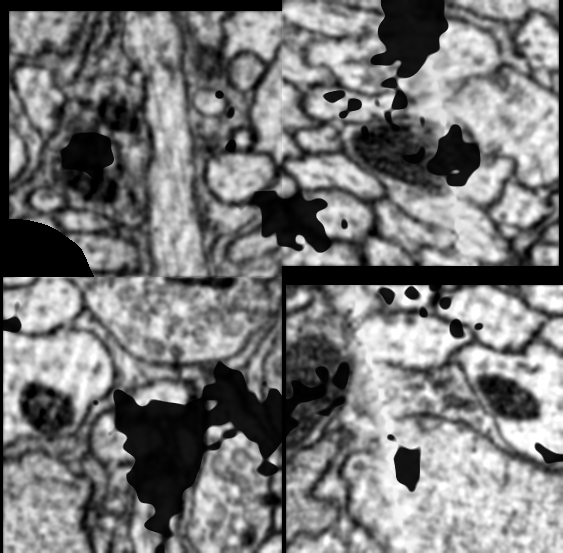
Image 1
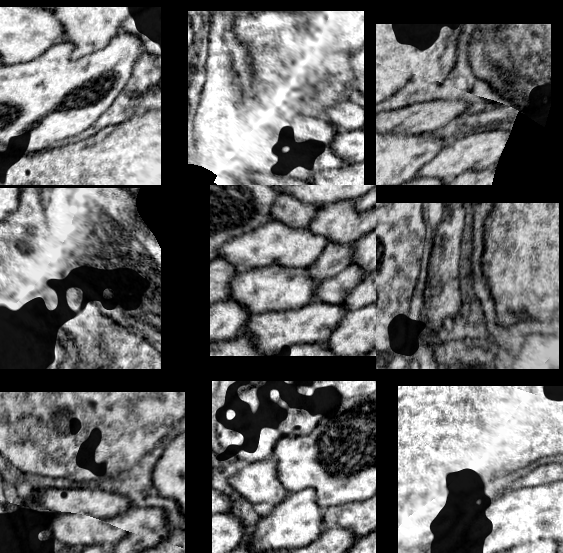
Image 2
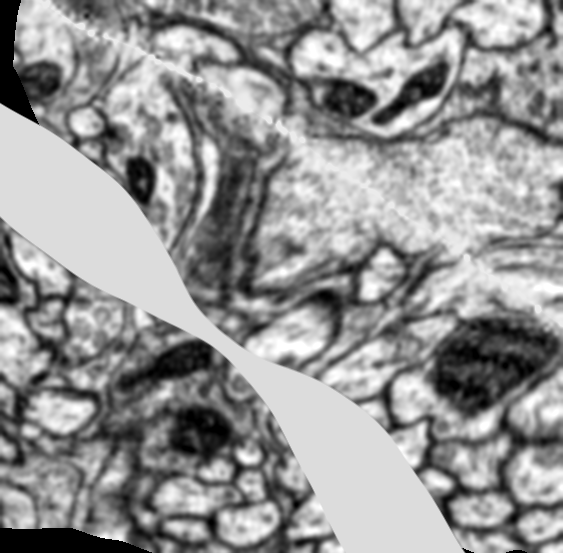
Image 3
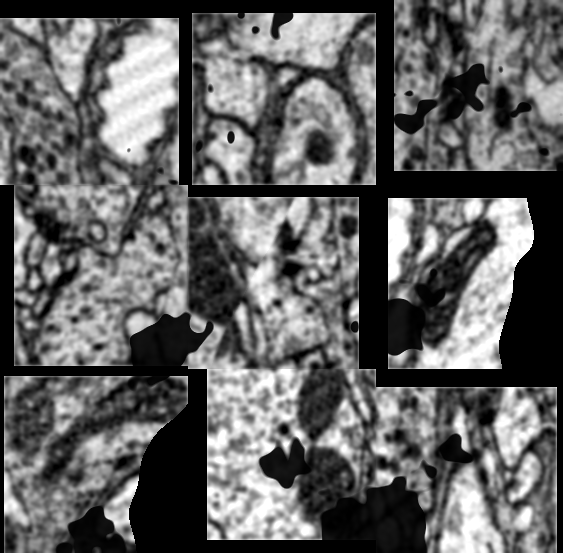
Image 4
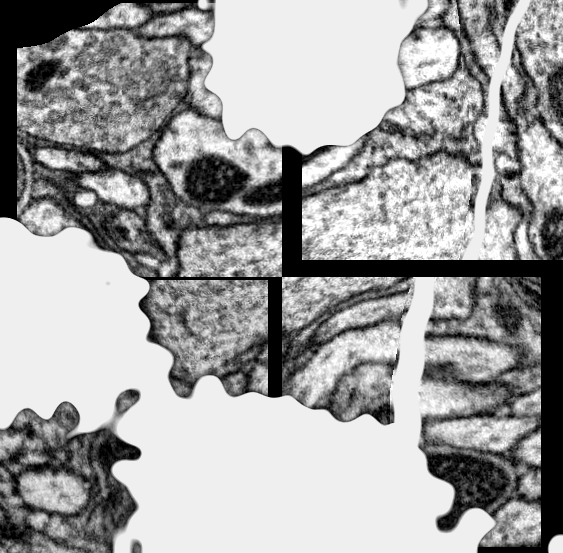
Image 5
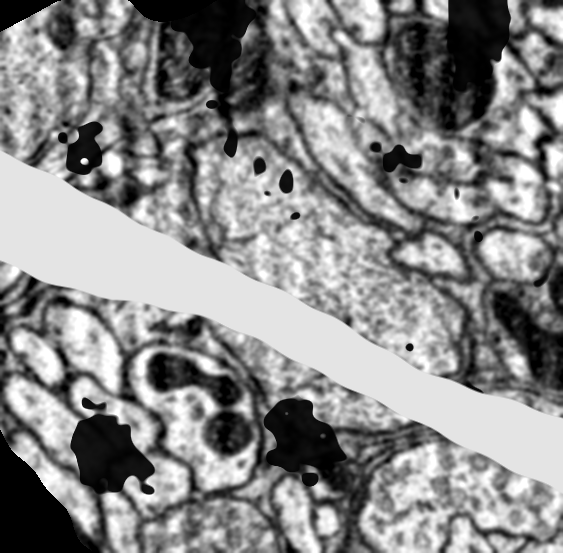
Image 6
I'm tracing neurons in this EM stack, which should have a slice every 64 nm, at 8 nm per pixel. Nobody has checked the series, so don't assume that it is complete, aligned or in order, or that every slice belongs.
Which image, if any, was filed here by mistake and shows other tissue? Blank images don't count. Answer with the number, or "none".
4

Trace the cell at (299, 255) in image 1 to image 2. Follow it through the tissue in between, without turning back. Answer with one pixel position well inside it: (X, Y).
(274, 331)

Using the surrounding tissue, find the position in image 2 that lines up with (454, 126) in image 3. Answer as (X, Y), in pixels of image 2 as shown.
(114, 131)

